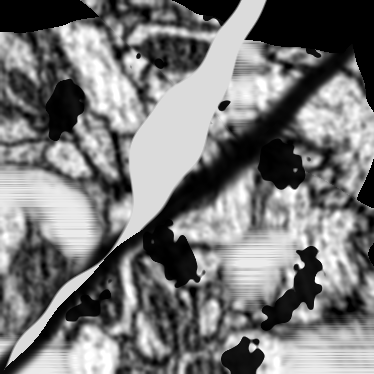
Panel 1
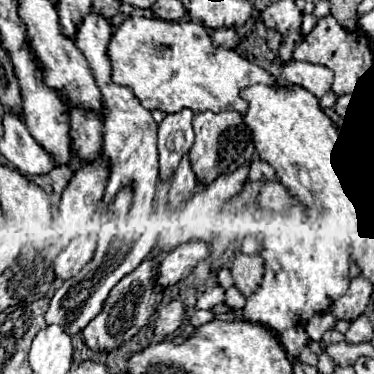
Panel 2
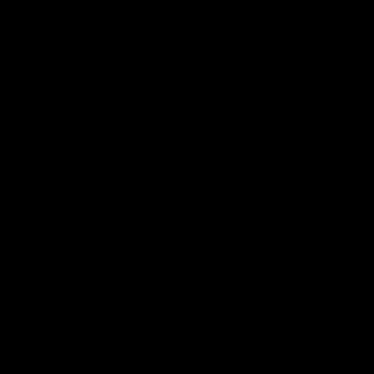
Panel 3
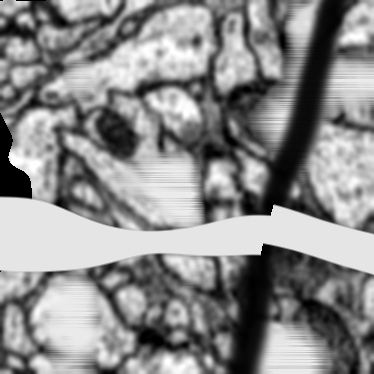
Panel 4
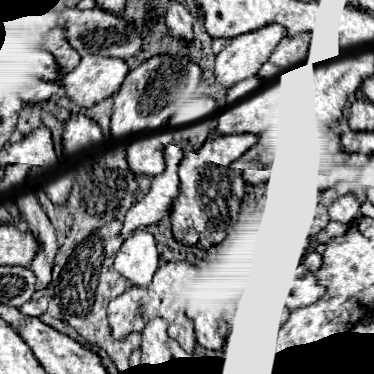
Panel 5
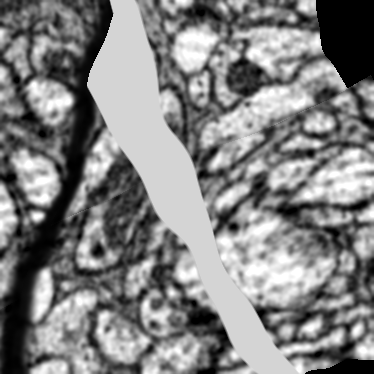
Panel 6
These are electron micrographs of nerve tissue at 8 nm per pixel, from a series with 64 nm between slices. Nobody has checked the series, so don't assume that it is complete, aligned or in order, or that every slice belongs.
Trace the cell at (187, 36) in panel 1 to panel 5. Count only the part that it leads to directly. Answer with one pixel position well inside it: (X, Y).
(227, 3)

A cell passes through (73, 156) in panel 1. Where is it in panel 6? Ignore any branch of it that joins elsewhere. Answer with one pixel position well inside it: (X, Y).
(49, 102)

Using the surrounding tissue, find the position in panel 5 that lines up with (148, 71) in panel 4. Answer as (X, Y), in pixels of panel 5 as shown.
(260, 24)

